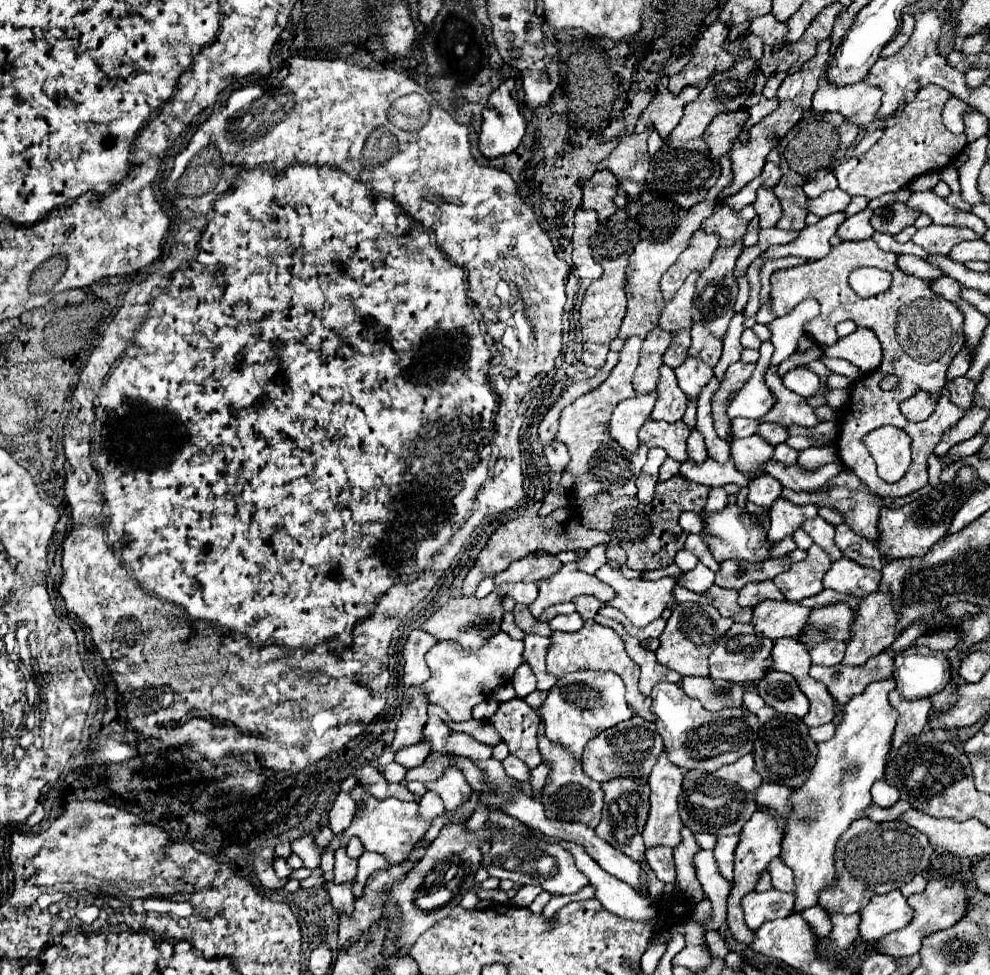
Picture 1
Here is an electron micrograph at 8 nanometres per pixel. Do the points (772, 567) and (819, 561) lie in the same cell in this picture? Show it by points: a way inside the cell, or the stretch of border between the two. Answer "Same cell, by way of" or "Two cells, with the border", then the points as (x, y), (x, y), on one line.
Two cells, with the border (773, 580), (774, 577), (776, 577), (776, 575), (784, 573), (784, 571), (788, 571), (788, 569), (794, 563), (803, 561), (807, 557), (807, 551)

